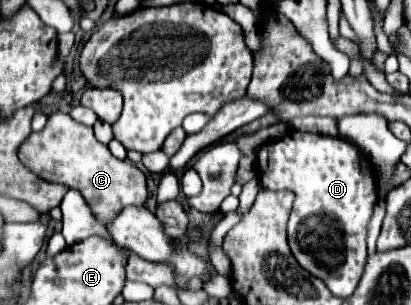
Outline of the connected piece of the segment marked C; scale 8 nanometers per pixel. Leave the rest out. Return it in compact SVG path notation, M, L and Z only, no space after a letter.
M52 113L46 127L40 133L32 133L18 153L20 161L38 177L80 191L94 217L104 225L110 225L120 209L126 209L128 205L142 207L148 199L144 173L132 161L116 159L108 147L94 137L92 127L74 121L66 113Z

